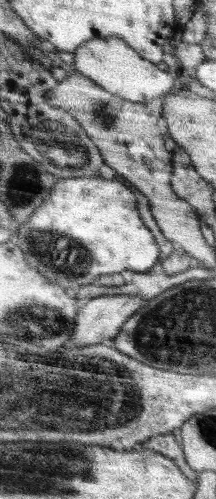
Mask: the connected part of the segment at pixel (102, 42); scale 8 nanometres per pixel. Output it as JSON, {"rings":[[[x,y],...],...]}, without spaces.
{"rings":[[[117,36],[88,41],[68,58],[73,60],[76,72],[93,79],[103,89],[131,102],[146,103],[157,96],[165,95],[179,83],[179,78],[173,78],[167,71],[160,70],[152,62],[141,58],[134,48]]]}

